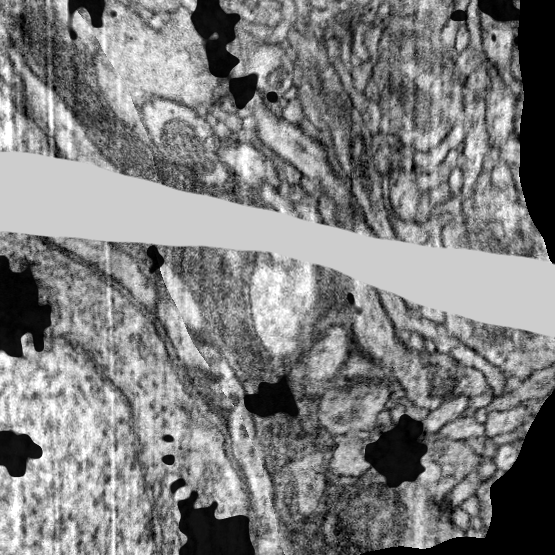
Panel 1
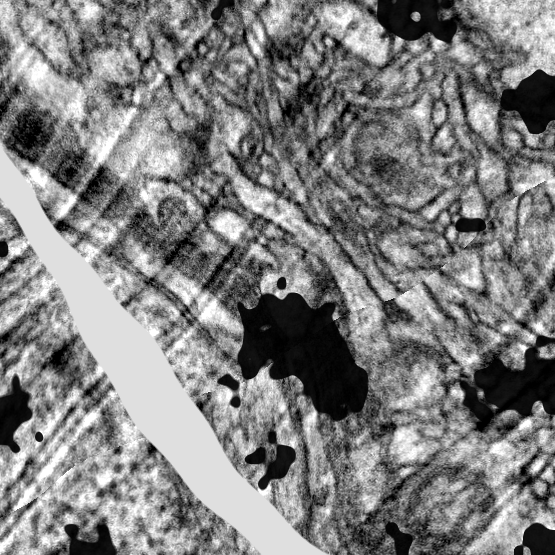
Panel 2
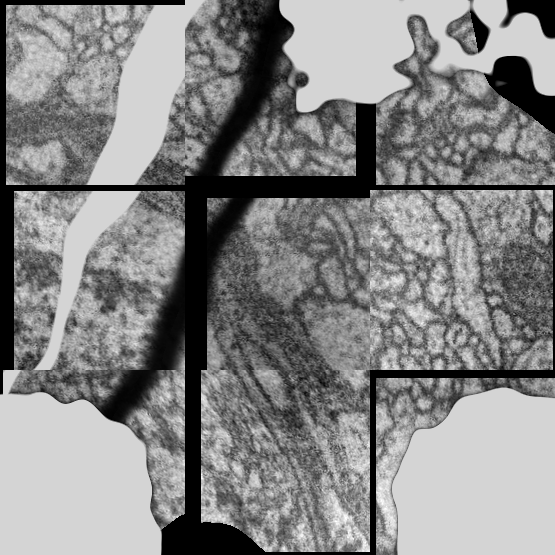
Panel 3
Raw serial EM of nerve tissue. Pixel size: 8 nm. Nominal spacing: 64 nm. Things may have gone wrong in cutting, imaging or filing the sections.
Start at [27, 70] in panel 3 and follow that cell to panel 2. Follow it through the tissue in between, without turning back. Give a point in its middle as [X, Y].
[34, 79]

